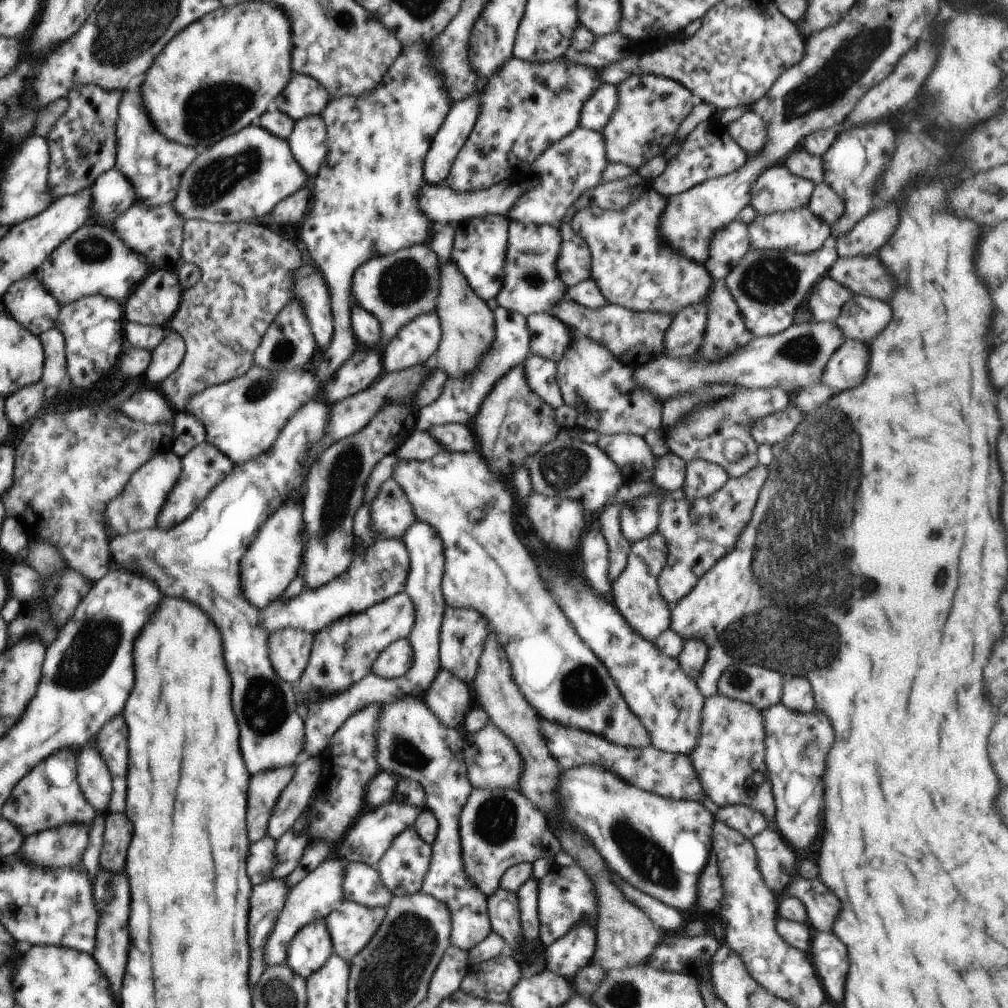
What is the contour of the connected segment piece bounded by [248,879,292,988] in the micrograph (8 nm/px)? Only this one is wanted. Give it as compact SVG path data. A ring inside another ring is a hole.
M270 879L254 886L250 896L250 918L248 918L248 944L250 944L250 988L256 986L264 972L262 948L272 932L276 919L286 902L289 890L285 879Z

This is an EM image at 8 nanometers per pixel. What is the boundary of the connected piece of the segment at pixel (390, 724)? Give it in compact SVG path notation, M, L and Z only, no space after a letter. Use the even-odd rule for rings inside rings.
M404 697L382 706L384 710L381 710L379 727L376 732L379 768L394 773L398 778L404 777L413 781L416 780L416 782L424 786L424 792L426 792L424 806L426 806L426 810L430 811L437 818L439 824L436 840L431 844L431 865L426 873L421 891L433 896L448 907L452 921L451 945L469 951L474 946L479 945L492 932L492 928L487 909L487 896L471 881L470 877L467 877L463 863L462 845L460 844L460 815L473 789L466 774L464 752L462 752L462 736L460 736L460 732L444 726L424 706L422 700Z

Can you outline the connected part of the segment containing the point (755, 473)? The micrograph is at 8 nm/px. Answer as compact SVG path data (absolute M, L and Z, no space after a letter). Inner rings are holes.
M758 464L742 477L729 477L720 490L707 497L676 501L670 494L665 495L657 530L667 542L667 563L658 575L658 582L670 609L687 596L708 569L736 548L740 533L752 518L768 475L769 467Z

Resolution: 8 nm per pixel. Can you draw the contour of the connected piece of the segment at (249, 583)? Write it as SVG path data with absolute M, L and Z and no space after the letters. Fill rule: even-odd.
M290 500L280 510L276 510L260 528L254 544L242 558L242 582L244 596L258 608L268 606L272 600L280 598L280 594L298 575L302 566L302 554L305 549L304 522L302 522L303 506Z

